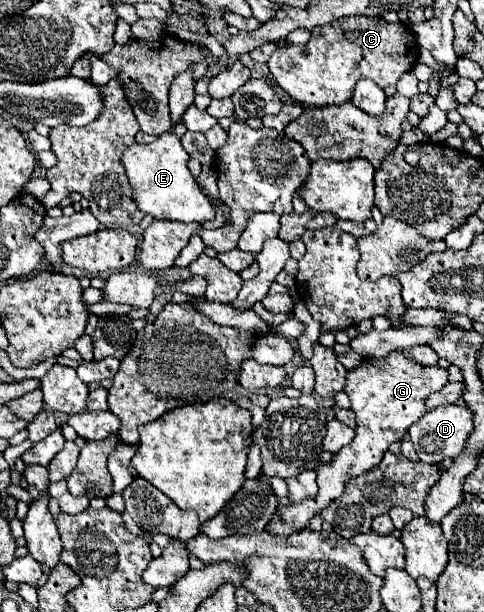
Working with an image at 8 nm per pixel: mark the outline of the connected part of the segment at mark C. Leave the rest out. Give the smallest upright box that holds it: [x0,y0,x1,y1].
[269,16,419,106]

